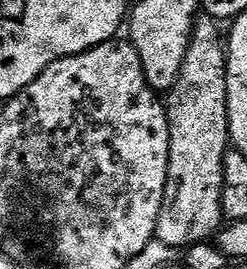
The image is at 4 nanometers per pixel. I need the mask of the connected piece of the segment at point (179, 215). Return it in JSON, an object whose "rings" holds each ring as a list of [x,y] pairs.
{"rings":[[[198,18],[187,57],[175,85],[167,92],[169,168],[156,238],[163,245],[188,249],[212,240],[223,227],[223,161],[231,149],[227,105],[227,47],[212,18]]]}

